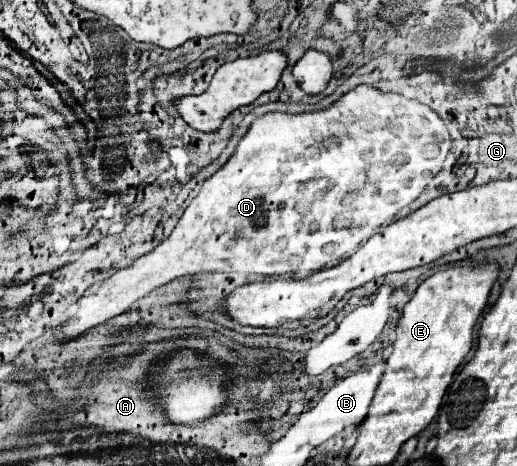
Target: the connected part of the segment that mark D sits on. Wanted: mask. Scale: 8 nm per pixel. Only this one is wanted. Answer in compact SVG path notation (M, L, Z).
M359 85L357 89L345 93L337 103L333 103L329 109L325 111L315 111L315 113L301 113L301 115L287 115L287 113L267 113L263 117L257 117L253 121L253 125L249 127L249 131L245 133L245 137L239 141L237 151L233 153L233 157L213 175L209 177L199 195L191 201L191 205L185 209L183 217L179 219L177 227L173 229L173 233L159 243L153 251L145 253L143 257L139 257L133 265L119 269L117 273L113 273L111 277L107 277L97 291L87 291L83 297L79 297L77 301L77 313L71 315L69 319L65 319L61 323L61 329L53 333L51 341L55 343L69 343L77 337L81 337L85 331L89 331L91 327L97 327L105 321L109 321L115 315L121 315L123 311L127 311L137 299L141 299L143 295L151 293L153 289L177 279L177 277L185 277L185 275L195 275L195 273L203 273L203 271L235 271L235 273L259 273L263 277L271 277L271 275L287 275L287 273L295 273L295 271L305 271L305 273L313 273L319 271L323 267L335 265L347 257L351 257L381 225L385 225L389 219L393 219L405 205L409 205L413 199L419 197L419 193L427 187L427 183L441 171L443 161L449 153L449 133L445 129L443 119L435 113L429 111L427 105L417 103L415 99L403 99L403 95L397 93L381 93L375 87L369 85Z

